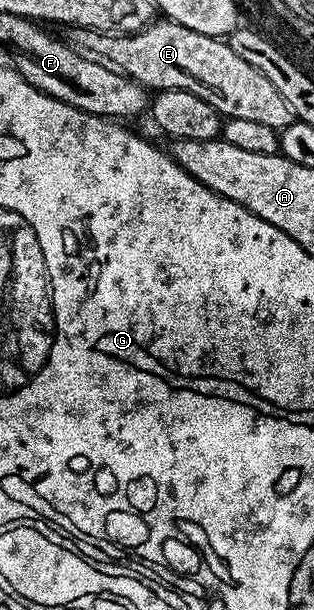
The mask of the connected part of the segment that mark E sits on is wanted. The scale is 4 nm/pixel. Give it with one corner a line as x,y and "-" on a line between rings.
160,17
132,35
73,27
70,39
83,55
115,67
126,78
153,92
182,89
194,93
194,97
202,97
206,105
214,105
222,117
258,121
261,125
270,125
277,133
294,121
290,105
286,105
286,97
274,89
274,81
262,77
254,65
242,61
223,38
194,33
194,29
186,29
171,19

